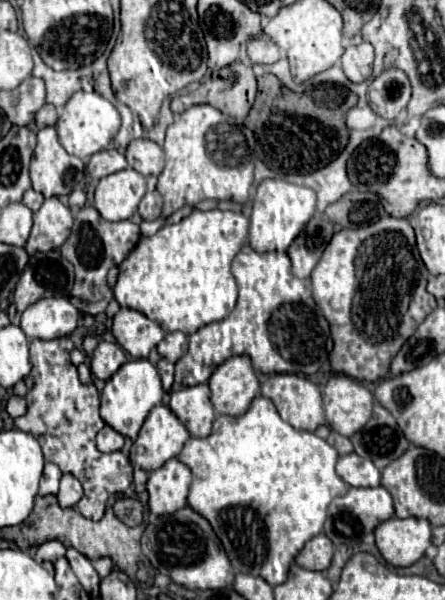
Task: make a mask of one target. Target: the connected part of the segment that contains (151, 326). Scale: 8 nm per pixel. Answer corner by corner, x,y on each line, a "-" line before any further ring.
120,309
114,315
112,335
134,359
144,359
162,341
164,331
156,321
134,309

